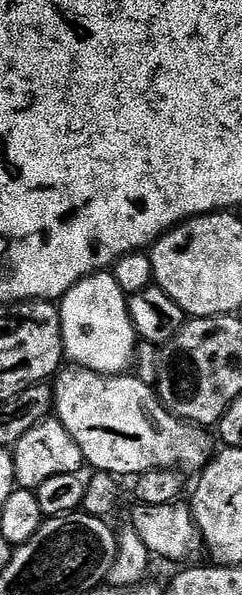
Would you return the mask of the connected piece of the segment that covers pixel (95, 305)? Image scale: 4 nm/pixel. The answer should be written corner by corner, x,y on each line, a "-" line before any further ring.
99,271
82,277
61,298
62,351
73,364
97,373
122,375
127,372
134,348
140,345
130,318
128,295
116,283
113,272

